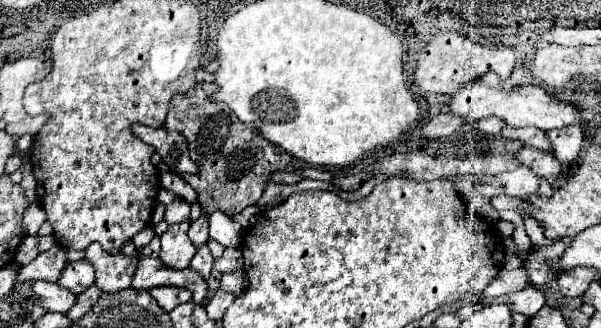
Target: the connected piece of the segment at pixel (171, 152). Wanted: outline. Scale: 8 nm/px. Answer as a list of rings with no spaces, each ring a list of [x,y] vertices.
[[[134,124],[132,132],[142,142],[152,144],[154,150],[160,154],[160,158],[168,164],[168,168],[174,174],[186,174],[186,172],[194,174],[198,170],[198,166],[194,166],[194,162],[188,156],[188,144],[182,134],[168,132],[164,128],[150,128],[142,124]]]

